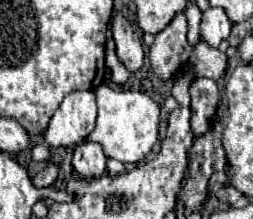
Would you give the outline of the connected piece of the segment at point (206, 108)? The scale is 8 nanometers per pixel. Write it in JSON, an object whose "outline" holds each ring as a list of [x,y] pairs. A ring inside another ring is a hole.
{"outline":[[[196,78],[190,84],[190,108],[192,108],[192,132],[194,138],[202,136],[204,132],[208,132],[208,128],[212,126],[212,118],[216,114],[218,102],[220,102],[220,92],[214,80],[210,78]]]}

